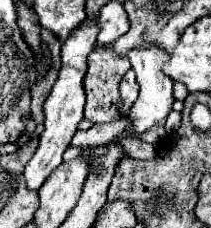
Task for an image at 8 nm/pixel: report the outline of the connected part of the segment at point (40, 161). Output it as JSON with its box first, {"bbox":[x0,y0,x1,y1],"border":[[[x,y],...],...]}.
{"bbox":[23,21,97,191],"border":[[[83,21],[83,25],[79,25],[79,29],[67,41],[63,41],[61,71],[59,71],[59,77],[57,77],[49,97],[45,99],[45,131],[39,135],[39,147],[23,171],[27,189],[31,189],[31,191],[39,191],[39,187],[45,183],[45,179],[63,161],[61,155],[69,147],[71,137],[75,135],[77,125],[83,119],[83,107],[85,107],[83,73],[87,71],[87,55],[93,51],[95,39],[97,39],[97,21]]]}

